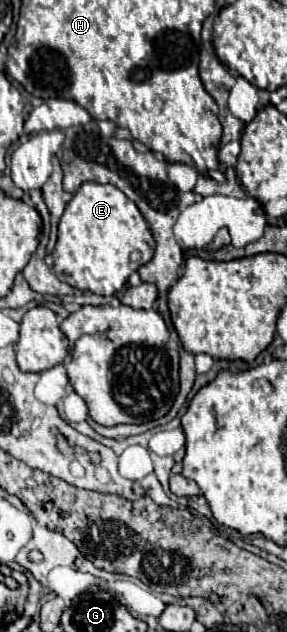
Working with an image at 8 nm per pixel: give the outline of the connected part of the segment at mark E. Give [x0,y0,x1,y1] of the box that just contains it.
[54,181,154,295]

